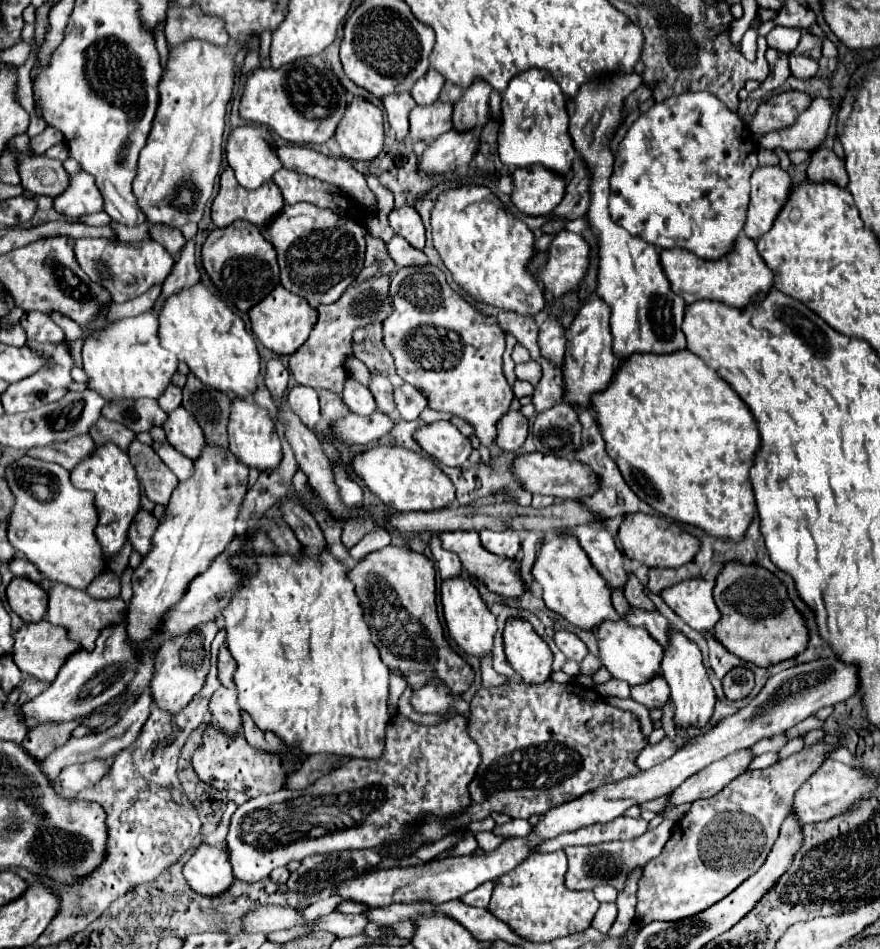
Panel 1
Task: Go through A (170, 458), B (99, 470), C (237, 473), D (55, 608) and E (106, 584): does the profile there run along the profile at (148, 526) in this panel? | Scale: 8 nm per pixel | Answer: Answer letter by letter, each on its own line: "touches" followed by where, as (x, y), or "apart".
A: apart
B: touches (130, 523)
C: touches (151, 538)
D: apart
E: apart

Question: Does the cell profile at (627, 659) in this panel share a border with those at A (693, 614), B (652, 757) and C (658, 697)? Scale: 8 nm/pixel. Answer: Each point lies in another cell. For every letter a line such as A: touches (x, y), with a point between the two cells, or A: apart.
A: apart
B: apart
C: touches (646, 682)

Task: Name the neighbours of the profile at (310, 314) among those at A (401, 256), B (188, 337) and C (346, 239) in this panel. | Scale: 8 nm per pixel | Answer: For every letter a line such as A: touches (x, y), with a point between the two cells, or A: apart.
A: apart
B: touches (254, 336)
C: touches (299, 295)

